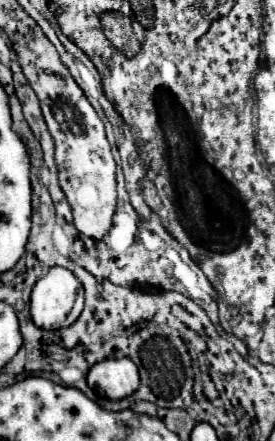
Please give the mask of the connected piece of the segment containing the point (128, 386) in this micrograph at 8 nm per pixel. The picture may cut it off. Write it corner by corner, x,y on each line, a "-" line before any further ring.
106,358
96,362
86,378
92,390
98,390
112,400
126,398
140,386
138,368
130,358

